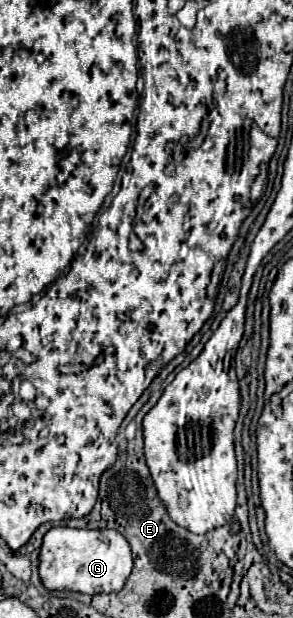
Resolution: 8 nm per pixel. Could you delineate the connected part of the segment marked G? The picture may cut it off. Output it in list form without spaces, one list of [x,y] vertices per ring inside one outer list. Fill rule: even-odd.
[[[69,526],[51,528],[41,546],[39,576],[49,590],[73,590],[83,594],[119,592],[133,570],[129,542],[117,530],[79,530]]]

